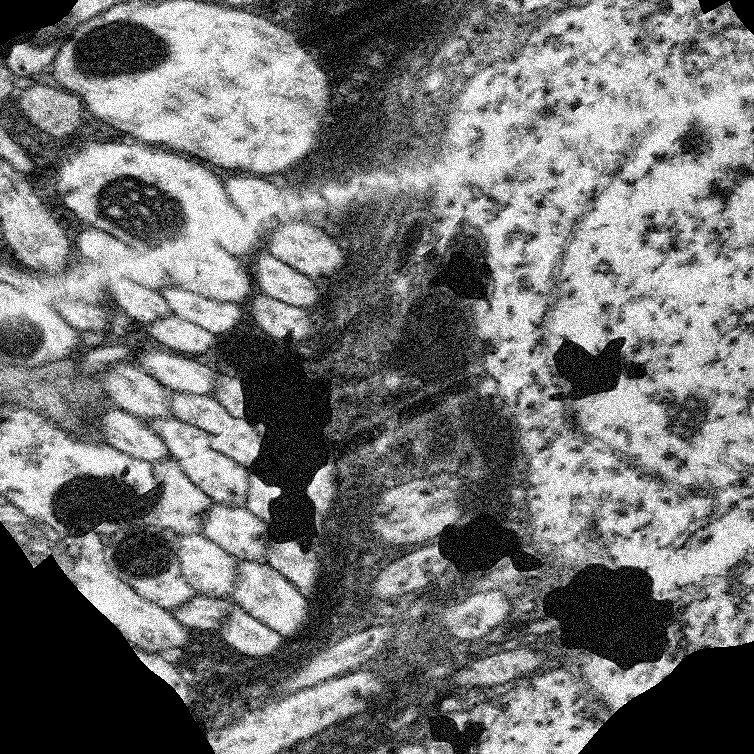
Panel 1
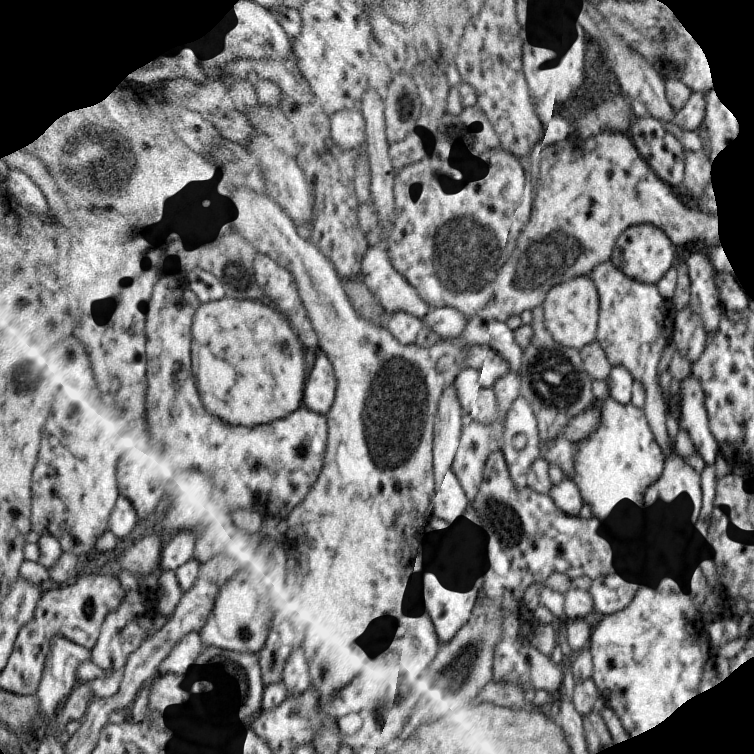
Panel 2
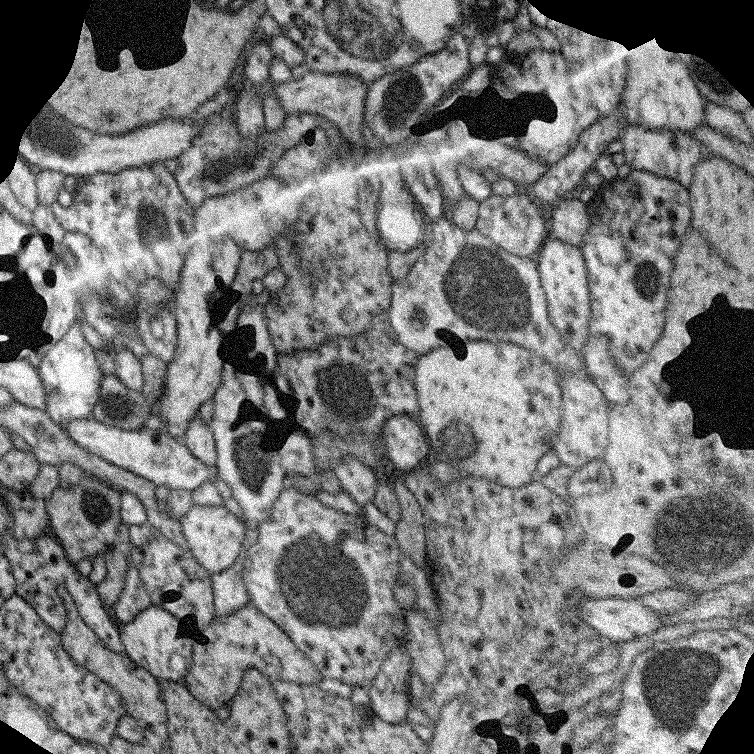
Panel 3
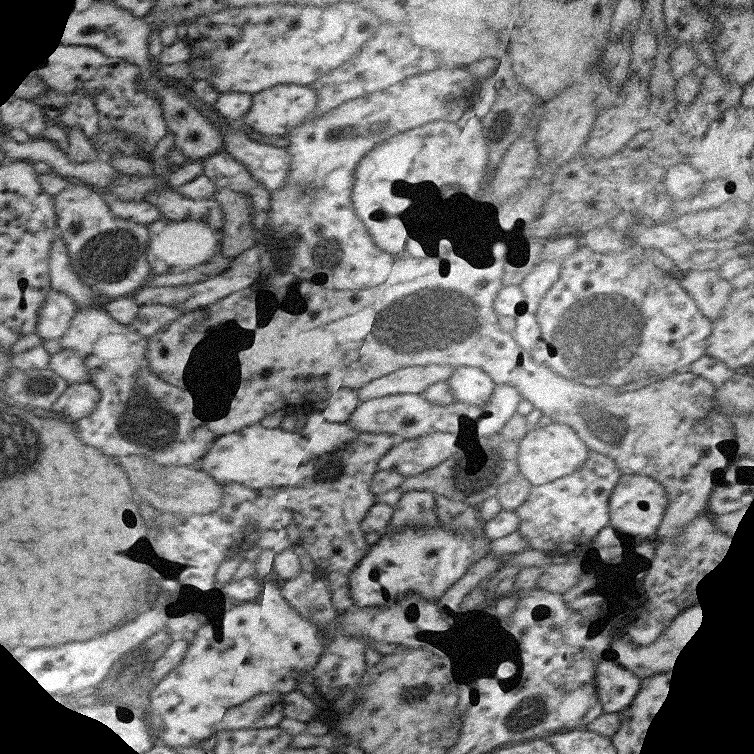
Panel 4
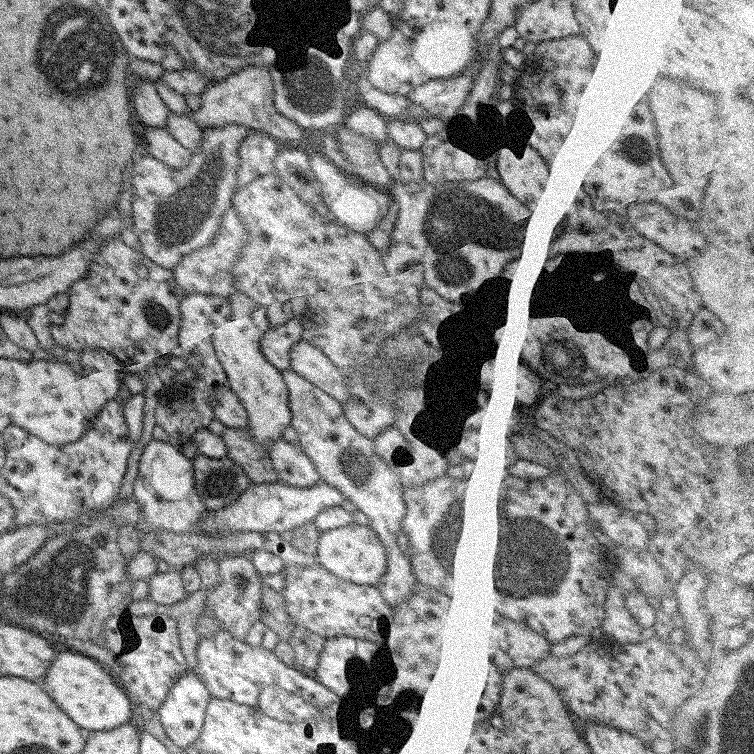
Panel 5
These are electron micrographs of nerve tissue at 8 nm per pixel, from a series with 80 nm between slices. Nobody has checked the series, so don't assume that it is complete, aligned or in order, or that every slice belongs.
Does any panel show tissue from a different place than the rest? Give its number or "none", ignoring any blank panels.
1

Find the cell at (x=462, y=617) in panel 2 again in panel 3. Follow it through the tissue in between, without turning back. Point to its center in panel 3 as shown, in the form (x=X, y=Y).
(x=193, y=376)

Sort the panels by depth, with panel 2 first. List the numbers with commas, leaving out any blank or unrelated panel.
2, 4, 5, 3

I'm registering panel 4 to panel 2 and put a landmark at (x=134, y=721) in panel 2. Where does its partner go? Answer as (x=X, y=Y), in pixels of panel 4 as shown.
(x=45, y=187)

